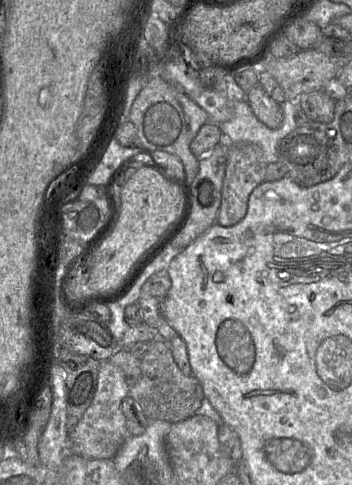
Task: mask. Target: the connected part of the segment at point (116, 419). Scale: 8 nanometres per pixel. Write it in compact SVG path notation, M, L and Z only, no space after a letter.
M109 360L100 361L97 388L92 403L76 426L69 430L70 453L90 459L113 459L128 436L122 400L129 395L123 372Z

